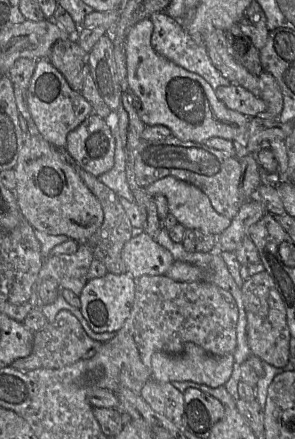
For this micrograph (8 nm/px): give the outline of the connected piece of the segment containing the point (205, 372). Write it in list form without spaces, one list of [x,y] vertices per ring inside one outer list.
[[[187,343],[181,354],[153,353],[152,378],[157,382],[191,381],[217,388],[228,382],[234,363],[233,354],[214,356],[197,344]]]

